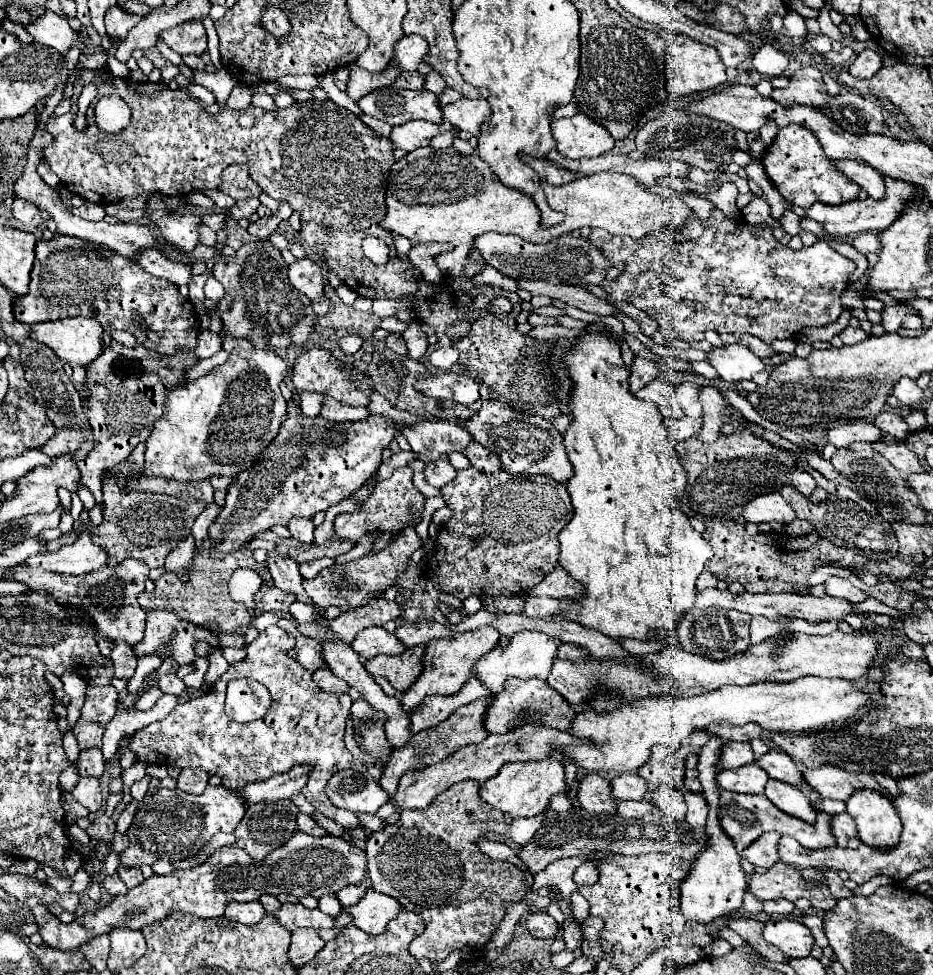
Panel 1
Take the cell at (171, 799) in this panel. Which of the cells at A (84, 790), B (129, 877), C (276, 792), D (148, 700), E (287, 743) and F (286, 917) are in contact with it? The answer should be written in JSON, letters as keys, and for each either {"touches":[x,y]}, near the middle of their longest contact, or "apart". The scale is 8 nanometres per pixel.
{"A":"apart","B":{"touches":[130,867]},"C":{"touches":[242,798]},"D":"apart","E":{"touches":[228,788]},"F":"apart"}

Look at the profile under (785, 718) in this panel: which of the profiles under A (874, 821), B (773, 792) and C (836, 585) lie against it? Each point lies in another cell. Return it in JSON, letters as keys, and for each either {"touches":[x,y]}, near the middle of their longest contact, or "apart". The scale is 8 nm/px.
{"A":"apart","B":"apart","C":"apart"}

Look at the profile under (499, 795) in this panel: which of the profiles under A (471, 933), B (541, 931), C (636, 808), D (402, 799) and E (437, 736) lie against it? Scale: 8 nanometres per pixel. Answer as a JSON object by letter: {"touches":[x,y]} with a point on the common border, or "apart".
{"A":{"touches":[487,802]},"B":"apart","C":"apart","D":{"touches":[518,761]},"E":"apart"}

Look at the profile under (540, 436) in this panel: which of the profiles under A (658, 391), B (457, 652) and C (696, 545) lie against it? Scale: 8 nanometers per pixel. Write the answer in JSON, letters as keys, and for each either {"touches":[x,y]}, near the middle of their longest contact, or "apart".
{"A":"apart","B":"apart","C":{"touches":[568,458]}}

